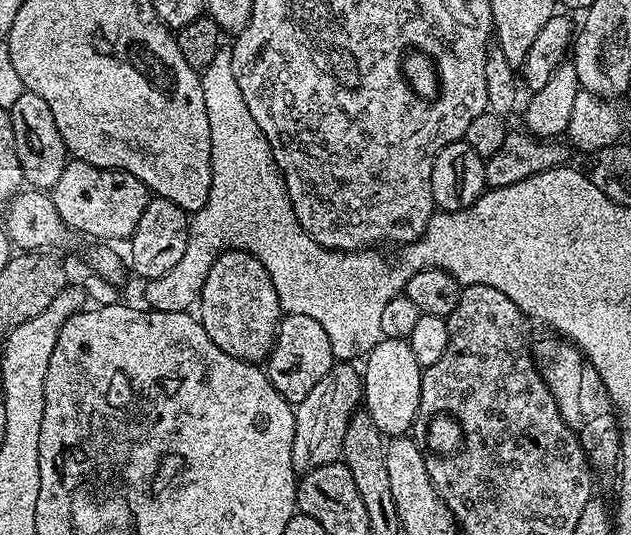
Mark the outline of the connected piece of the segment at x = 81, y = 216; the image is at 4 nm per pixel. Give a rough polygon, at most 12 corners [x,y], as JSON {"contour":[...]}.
{"contour":[[72,159],[50,189],[67,227],[131,240],[146,184]]}

